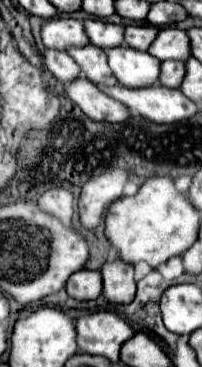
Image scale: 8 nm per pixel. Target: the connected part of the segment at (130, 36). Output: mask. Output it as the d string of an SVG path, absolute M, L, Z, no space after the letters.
M134 24L126 28L124 40L134 50L148 50L150 42L156 40L156 34L158 34L158 28L152 24Z

